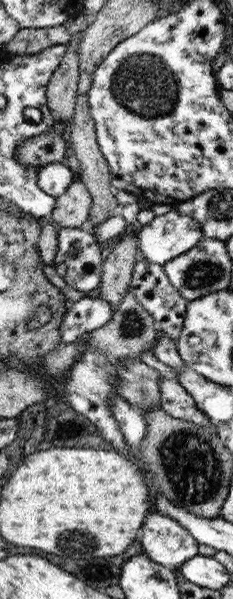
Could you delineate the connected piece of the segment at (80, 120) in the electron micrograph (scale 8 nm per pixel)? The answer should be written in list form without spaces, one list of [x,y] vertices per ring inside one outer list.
[[[88,93],[80,94],[75,102],[75,113],[72,120],[72,129],[70,129],[70,153],[76,156],[80,161],[80,178],[84,185],[88,188],[93,199],[91,216],[86,226],[87,230],[93,233],[93,226],[104,223],[107,219],[115,216],[119,210],[120,205],[116,200],[115,189],[111,184],[111,173],[106,159],[104,159],[101,150],[99,149],[95,124],[90,116],[90,105],[88,104]]]

